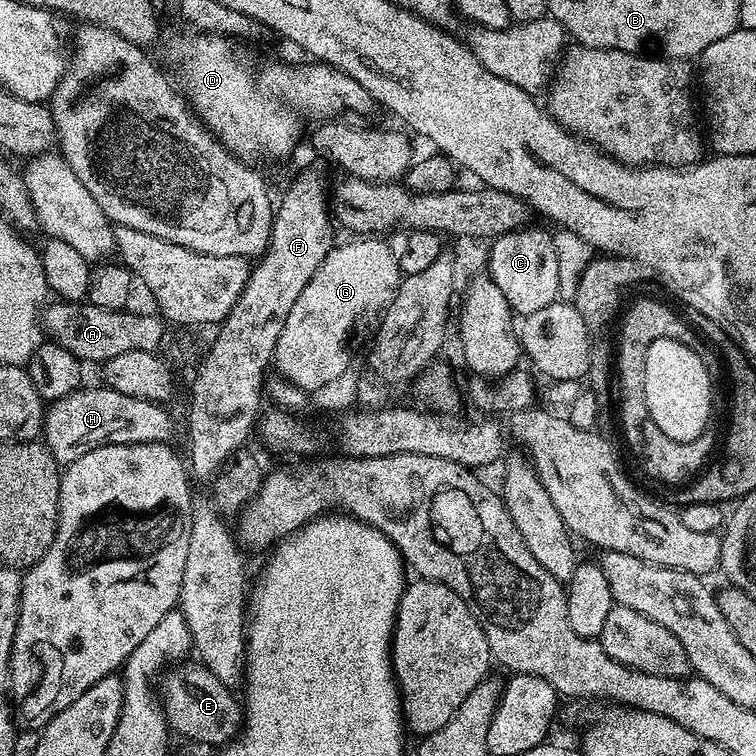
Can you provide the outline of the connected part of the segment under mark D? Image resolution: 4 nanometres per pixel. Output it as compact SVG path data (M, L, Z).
M221 34L187 35L172 48L172 60L180 67L179 91L186 97L192 111L200 117L201 124L228 151L245 162L280 160L290 155L300 140L300 120L324 122L345 112L357 112L359 116L368 118L372 111L377 111L378 105L370 90L358 86L350 74L331 68L329 64L307 62L297 68L291 68L288 64L264 64L259 68L250 57L244 56L240 49L232 45L235 43L229 37Z

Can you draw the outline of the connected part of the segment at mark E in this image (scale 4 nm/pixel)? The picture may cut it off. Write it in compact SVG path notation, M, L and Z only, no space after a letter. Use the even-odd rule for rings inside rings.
M184 662L173 667L167 675L163 677L164 685L161 688L159 685L158 696L168 727L175 735L177 732L185 736L185 741L206 742L213 746L223 746L241 735L244 723L241 701L237 693L222 686L222 682L218 682L218 678L214 678L208 668L199 662Z

